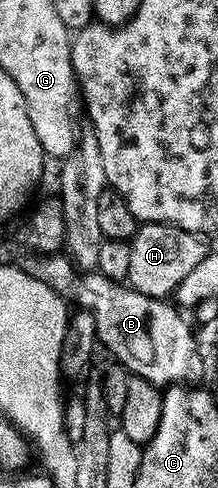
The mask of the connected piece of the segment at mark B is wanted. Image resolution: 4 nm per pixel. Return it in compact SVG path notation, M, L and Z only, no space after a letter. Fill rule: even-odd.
M26 253L23 256L20 260L22 270L36 277L36 281L44 281L44 285L51 287L57 295L70 301L75 299L79 308L92 313L99 344L103 348L106 346L131 376L153 383L159 389L199 382L202 355L198 352L193 329L182 316L185 314L173 302L150 299L125 282L99 273L83 274L65 253Z

